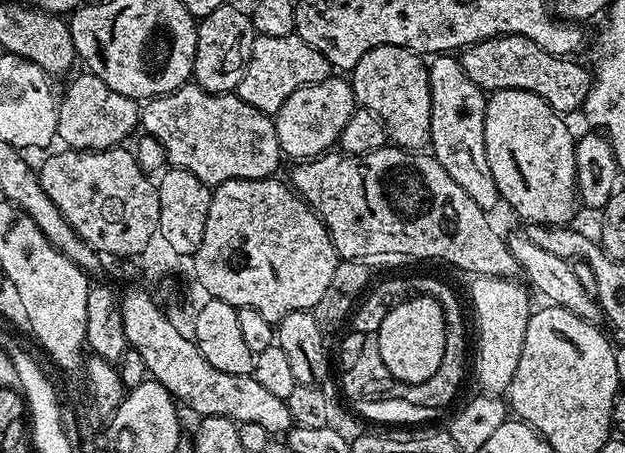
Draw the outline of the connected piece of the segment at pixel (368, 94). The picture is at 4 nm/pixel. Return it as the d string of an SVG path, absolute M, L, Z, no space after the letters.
M381 46L372 48L360 56L348 78L354 89L355 103L361 109L371 110L384 124L387 139L402 150L425 151L430 144L430 125L432 124L432 100L428 84L428 66L423 55L399 46Z

